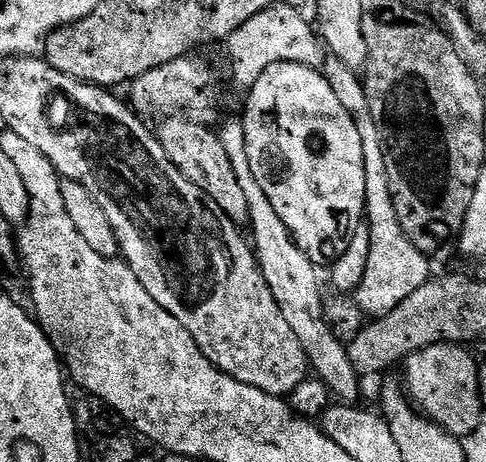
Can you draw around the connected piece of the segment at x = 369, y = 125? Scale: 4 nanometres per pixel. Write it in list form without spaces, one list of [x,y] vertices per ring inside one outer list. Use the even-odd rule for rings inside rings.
[[[327,54],[322,66],[336,99],[344,105],[344,109],[351,115],[356,124],[356,131],[360,134],[360,143],[364,146],[364,187],[366,188],[365,223],[359,223],[350,235],[348,251],[340,255],[332,263],[334,269],[330,273],[330,281],[338,291],[356,292],[356,300],[363,314],[385,315],[392,311],[401,301],[408,299],[416,287],[420,287],[432,276],[431,258],[424,256],[419,249],[404,235],[404,227],[396,215],[396,207],[392,203],[392,191],[388,183],[388,167],[383,151],[383,141],[380,139],[379,128],[368,106],[365,84],[359,74],[346,65],[338,56]],[[366,224],[370,224],[370,229]]]

